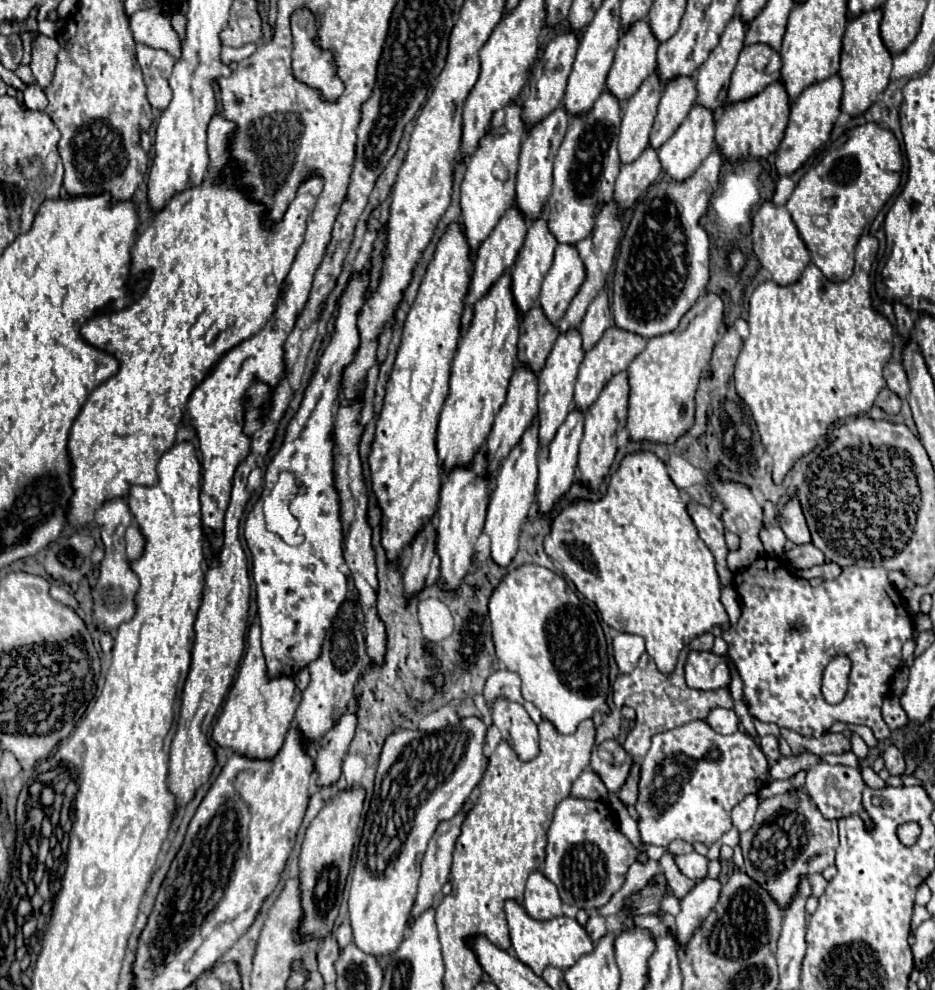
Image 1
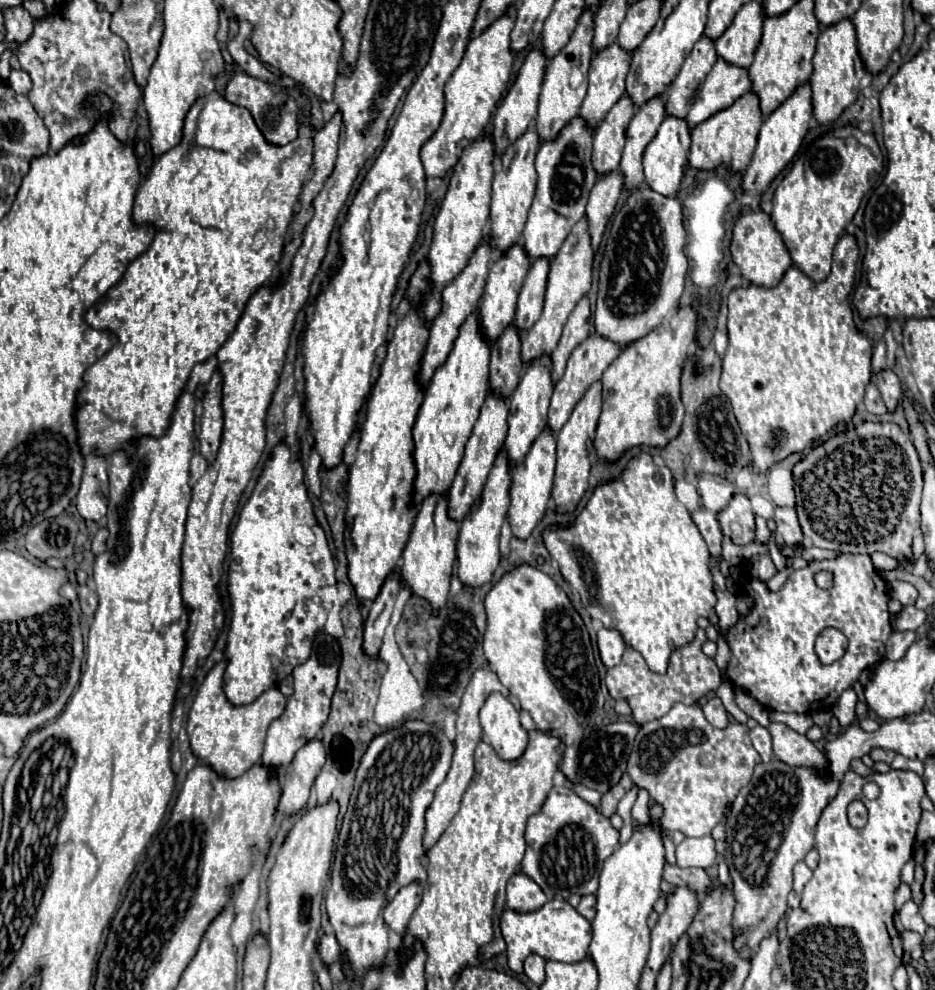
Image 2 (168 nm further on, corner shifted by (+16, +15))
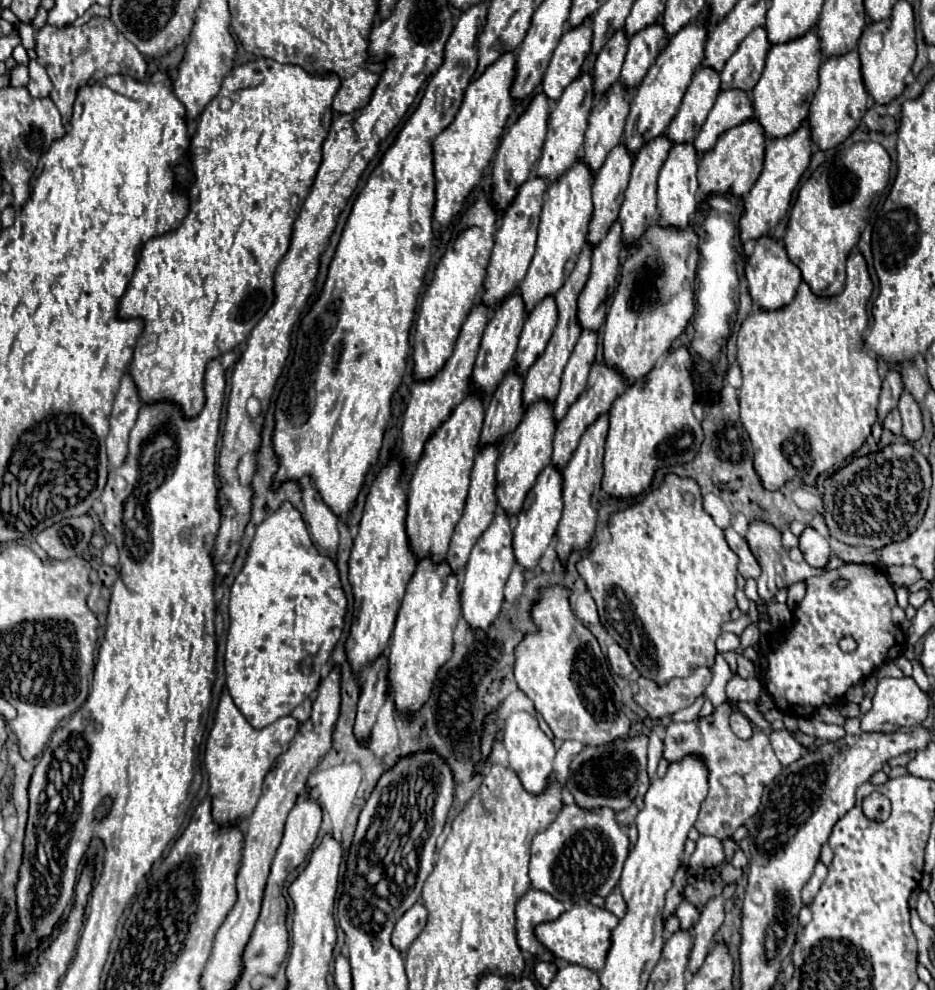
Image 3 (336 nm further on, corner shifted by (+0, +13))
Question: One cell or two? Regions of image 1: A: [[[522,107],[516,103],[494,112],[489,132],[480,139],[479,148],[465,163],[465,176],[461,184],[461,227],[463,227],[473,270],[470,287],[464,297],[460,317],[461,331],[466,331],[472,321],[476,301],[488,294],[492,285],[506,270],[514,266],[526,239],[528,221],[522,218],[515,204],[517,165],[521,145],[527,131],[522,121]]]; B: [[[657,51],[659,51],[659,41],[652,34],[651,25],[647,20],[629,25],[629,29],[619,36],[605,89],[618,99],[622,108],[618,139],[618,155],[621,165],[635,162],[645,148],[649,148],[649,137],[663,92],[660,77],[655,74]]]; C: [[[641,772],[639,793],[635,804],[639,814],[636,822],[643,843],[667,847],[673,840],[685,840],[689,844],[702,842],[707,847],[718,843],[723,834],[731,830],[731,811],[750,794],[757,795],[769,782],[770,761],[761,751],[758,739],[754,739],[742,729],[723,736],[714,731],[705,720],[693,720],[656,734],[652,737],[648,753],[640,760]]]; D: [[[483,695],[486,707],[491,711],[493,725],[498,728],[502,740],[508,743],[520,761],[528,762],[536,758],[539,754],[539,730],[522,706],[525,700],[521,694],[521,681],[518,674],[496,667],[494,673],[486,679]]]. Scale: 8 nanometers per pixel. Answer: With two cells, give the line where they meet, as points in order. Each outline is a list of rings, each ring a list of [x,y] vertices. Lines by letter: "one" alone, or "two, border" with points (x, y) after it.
A: two, border (514, 202), (481, 242), (473, 261)
B: two, border (654, 73), (638, 89), (621, 105)
C: one
D: two, border (521, 704), (498, 697), (493, 702), (491, 711)

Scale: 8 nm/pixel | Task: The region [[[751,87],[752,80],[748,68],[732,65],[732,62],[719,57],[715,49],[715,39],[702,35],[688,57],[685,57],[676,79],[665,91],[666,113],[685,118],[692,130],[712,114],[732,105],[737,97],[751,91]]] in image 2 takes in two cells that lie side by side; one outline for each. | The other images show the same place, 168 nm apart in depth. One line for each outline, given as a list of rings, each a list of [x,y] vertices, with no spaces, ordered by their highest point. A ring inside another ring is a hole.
[[[702,35],[694,44],[691,53],[685,57],[676,79],[664,94],[667,114],[685,118],[692,107],[698,90],[712,70],[719,57],[715,49],[715,39]]]
[[[718,57],[685,117],[690,129],[725,109],[725,106],[732,105],[737,97],[751,91],[751,87],[747,67],[732,65],[732,62]]]

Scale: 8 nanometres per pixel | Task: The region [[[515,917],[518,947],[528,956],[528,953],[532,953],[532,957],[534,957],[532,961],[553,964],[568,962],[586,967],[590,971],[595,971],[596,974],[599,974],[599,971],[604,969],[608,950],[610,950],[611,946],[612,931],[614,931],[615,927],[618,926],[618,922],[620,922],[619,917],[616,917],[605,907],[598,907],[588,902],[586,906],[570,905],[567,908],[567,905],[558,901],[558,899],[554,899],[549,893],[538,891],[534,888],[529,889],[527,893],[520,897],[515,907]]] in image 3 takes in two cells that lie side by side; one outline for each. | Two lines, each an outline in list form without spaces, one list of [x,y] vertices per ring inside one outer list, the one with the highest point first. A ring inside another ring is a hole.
[[[534,888],[529,889],[527,893],[524,893],[520,900],[516,904],[515,907],[515,917],[516,917],[516,939],[518,943],[518,947],[520,947],[521,951],[529,956],[528,953],[532,953],[532,961],[534,962],[547,962],[558,964],[559,961],[557,957],[546,949],[540,941],[536,938],[535,927],[540,925],[540,923],[547,923],[550,921],[554,921],[558,919],[562,913],[565,913],[567,909],[567,905],[558,901],[558,899],[554,899],[552,895],[549,893],[545,893],[544,891],[538,891]]]
[[[588,902],[586,906],[570,905],[558,919],[540,923],[535,927],[535,934],[538,941],[549,949],[559,962],[581,965],[599,974],[599,971],[604,969],[611,946],[612,931],[618,926],[618,922],[619,917],[611,911]]]

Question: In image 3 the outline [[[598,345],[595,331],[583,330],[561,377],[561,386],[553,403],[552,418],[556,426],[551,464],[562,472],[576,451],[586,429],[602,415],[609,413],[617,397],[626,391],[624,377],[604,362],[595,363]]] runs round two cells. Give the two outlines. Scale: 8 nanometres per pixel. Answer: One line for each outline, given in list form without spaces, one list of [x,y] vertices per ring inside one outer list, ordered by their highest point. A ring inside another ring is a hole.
[[[583,330],[561,377],[560,391],[552,408],[554,424],[558,424],[562,420],[569,407],[586,390],[591,367],[595,364],[597,345],[597,333]]]
[[[604,362],[593,364],[586,390],[583,391],[577,401],[569,407],[566,415],[556,426],[551,459],[553,467],[556,467],[560,472],[564,470],[574,454],[574,451],[576,451],[586,429],[602,415],[609,413],[610,408],[612,408],[613,403],[616,402],[617,397],[620,397],[620,395],[626,391],[626,387],[624,377],[622,377],[620,373],[612,370],[612,368],[608,367]]]

